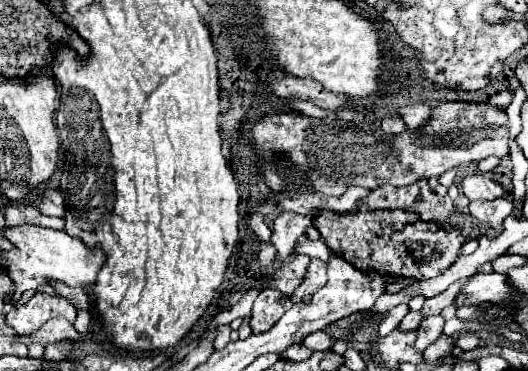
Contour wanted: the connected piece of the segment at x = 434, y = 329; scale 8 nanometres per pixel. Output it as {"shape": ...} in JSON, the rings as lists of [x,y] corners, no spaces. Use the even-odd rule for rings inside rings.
{"shape":[[[432,316],[432,318],[424,318],[420,328],[418,328],[418,336],[414,342],[414,348],[418,352],[424,352],[430,344],[434,344],[434,340],[440,338],[440,334],[444,332],[444,318],[442,316]],[[420,338],[424,342],[420,342]],[[422,348],[422,350],[420,350]]]}

